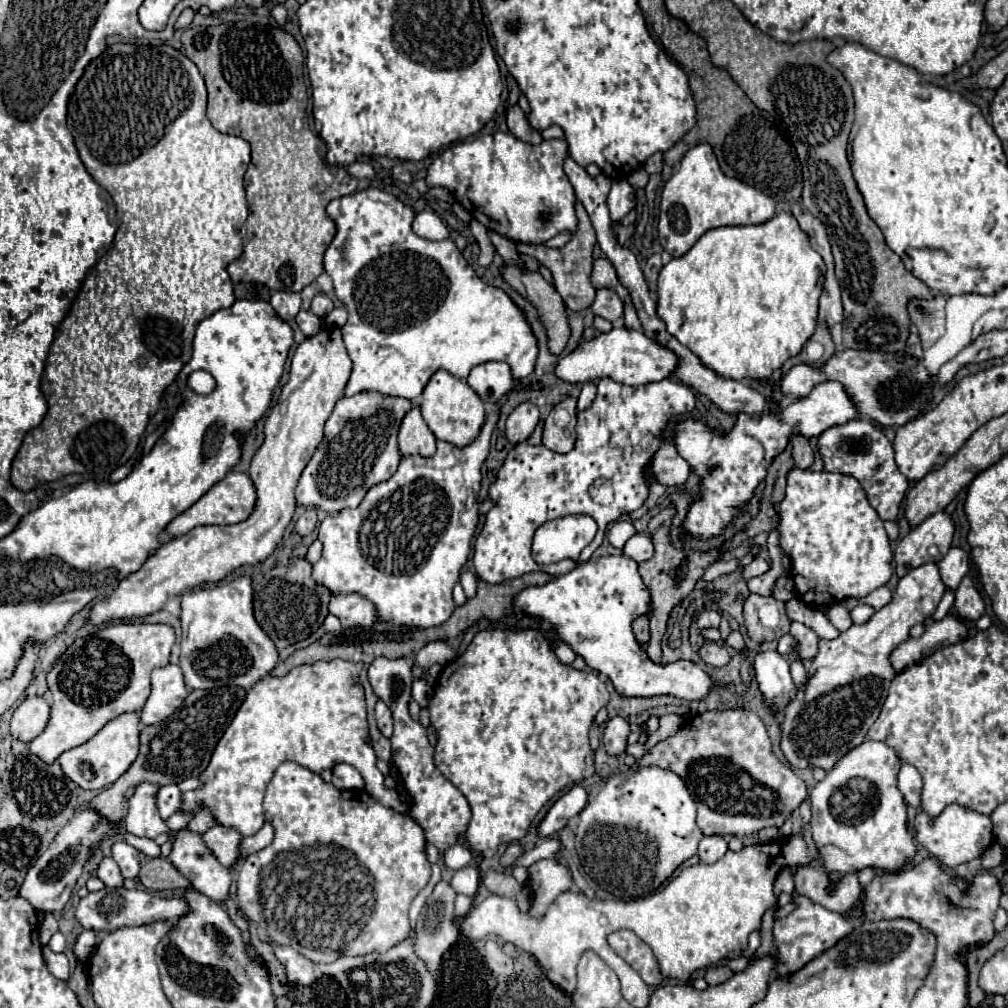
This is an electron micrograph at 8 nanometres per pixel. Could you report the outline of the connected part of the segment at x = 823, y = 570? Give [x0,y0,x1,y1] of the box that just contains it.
[777,469,893,607]

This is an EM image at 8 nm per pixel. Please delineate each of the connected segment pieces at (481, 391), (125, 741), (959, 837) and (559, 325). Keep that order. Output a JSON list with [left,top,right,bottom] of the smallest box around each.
[[467,361,519,403],[59,711,141,791],[915,803,993,867],[503,267,571,355]]

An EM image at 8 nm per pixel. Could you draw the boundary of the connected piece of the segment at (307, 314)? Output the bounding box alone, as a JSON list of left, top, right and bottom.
[295,311,323,337]

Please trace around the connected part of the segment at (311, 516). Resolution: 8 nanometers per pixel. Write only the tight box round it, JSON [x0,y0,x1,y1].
[295,507,317,537]

